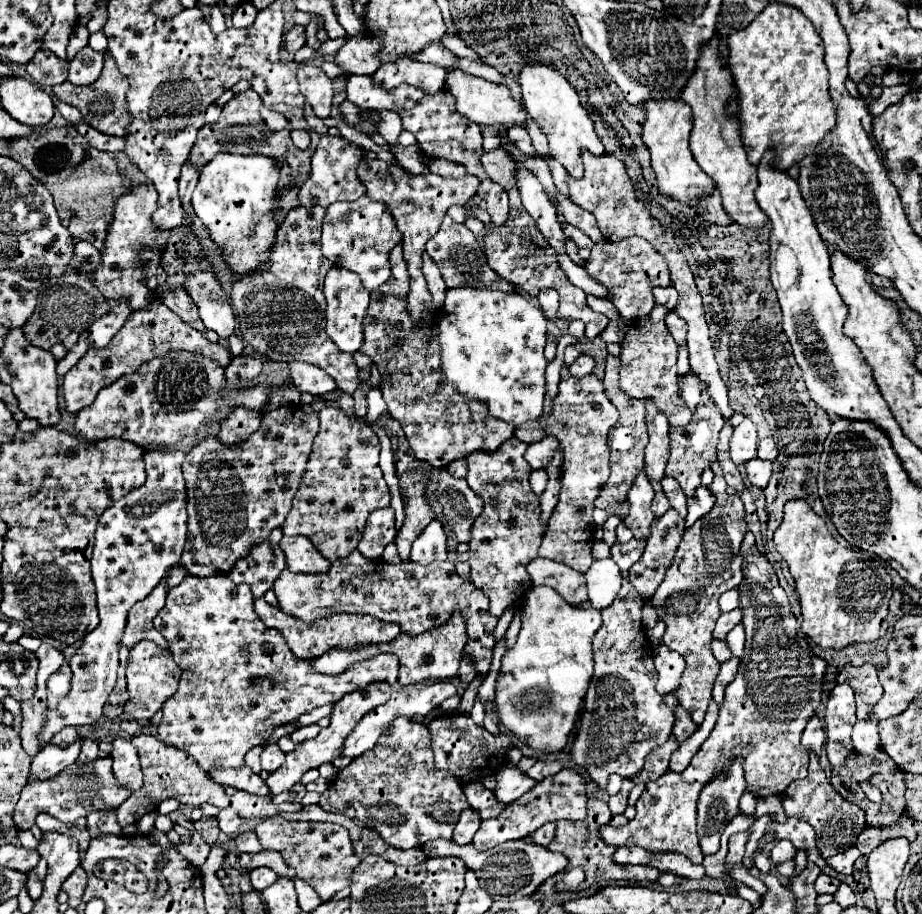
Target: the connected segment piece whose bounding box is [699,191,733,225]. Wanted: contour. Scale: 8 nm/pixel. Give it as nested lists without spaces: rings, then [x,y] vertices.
[[[715,191],[705,203],[699,205],[699,215],[707,221],[707,223],[715,223],[715,225],[731,225],[731,217],[725,213],[723,205],[721,205],[721,195]]]

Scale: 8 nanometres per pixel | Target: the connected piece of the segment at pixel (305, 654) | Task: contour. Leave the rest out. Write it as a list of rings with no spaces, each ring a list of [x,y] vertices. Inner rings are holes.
[[[265,599],[255,601],[255,611],[263,619],[267,627],[273,627],[283,633],[289,649],[299,657],[299,659],[317,659],[331,647],[349,647],[353,649],[355,645],[367,645],[367,643],[381,643],[381,641],[391,641],[395,639],[401,629],[397,625],[387,623],[387,621],[377,621],[375,617],[369,615],[357,615],[357,613],[339,613],[333,617],[321,617],[321,621],[313,621],[313,625],[301,621],[299,617],[289,617],[287,613],[281,613],[279,605],[269,605]]]

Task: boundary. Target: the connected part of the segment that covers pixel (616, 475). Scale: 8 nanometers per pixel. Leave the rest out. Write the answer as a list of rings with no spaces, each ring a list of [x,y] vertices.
[[[609,355],[607,357],[607,367],[605,367],[605,379],[603,379],[603,385],[605,385],[605,395],[609,397],[609,401],[617,407],[619,411],[619,421],[617,421],[617,427],[611,429],[611,435],[609,435],[609,449],[611,449],[611,477],[605,485],[605,489],[601,489],[597,501],[595,501],[595,507],[599,509],[605,509],[609,503],[613,501],[623,501],[627,497],[627,491],[629,487],[633,485],[633,479],[637,477],[637,473],[643,471],[645,467],[645,461],[643,461],[643,449],[647,445],[647,427],[645,427],[645,407],[639,399],[633,399],[629,395],[625,395],[625,391],[619,387],[619,357],[613,357]]]

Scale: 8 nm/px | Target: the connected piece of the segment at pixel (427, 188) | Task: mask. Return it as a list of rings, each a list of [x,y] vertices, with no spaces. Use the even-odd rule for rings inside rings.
[[[363,159],[361,165],[357,167],[357,177],[363,181],[367,189],[367,197],[381,201],[387,205],[391,211],[395,225],[401,233],[401,247],[403,247],[403,257],[407,261],[407,271],[411,277],[411,291],[407,293],[407,309],[409,315],[415,323],[431,323],[431,315],[437,311],[437,305],[431,301],[431,293],[427,289],[427,281],[421,271],[421,253],[425,251],[427,239],[431,239],[447,211],[447,179],[439,175],[423,175],[423,177],[413,177],[405,173],[397,165],[389,165],[379,159]]]

